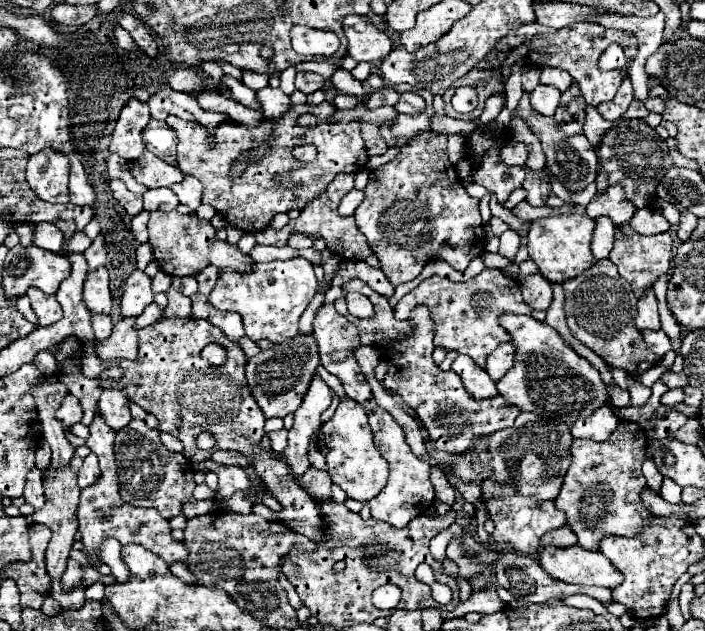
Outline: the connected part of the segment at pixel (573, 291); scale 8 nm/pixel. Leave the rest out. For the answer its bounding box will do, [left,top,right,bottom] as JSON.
[563,259,661,377]

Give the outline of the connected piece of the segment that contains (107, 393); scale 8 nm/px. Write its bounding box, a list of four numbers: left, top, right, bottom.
[99,389,131,431]

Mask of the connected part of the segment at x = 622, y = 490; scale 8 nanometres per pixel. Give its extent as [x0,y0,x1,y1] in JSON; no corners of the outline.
[555,421,655,551]

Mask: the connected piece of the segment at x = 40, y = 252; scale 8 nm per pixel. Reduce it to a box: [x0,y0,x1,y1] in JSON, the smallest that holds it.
[3,245,71,297]

